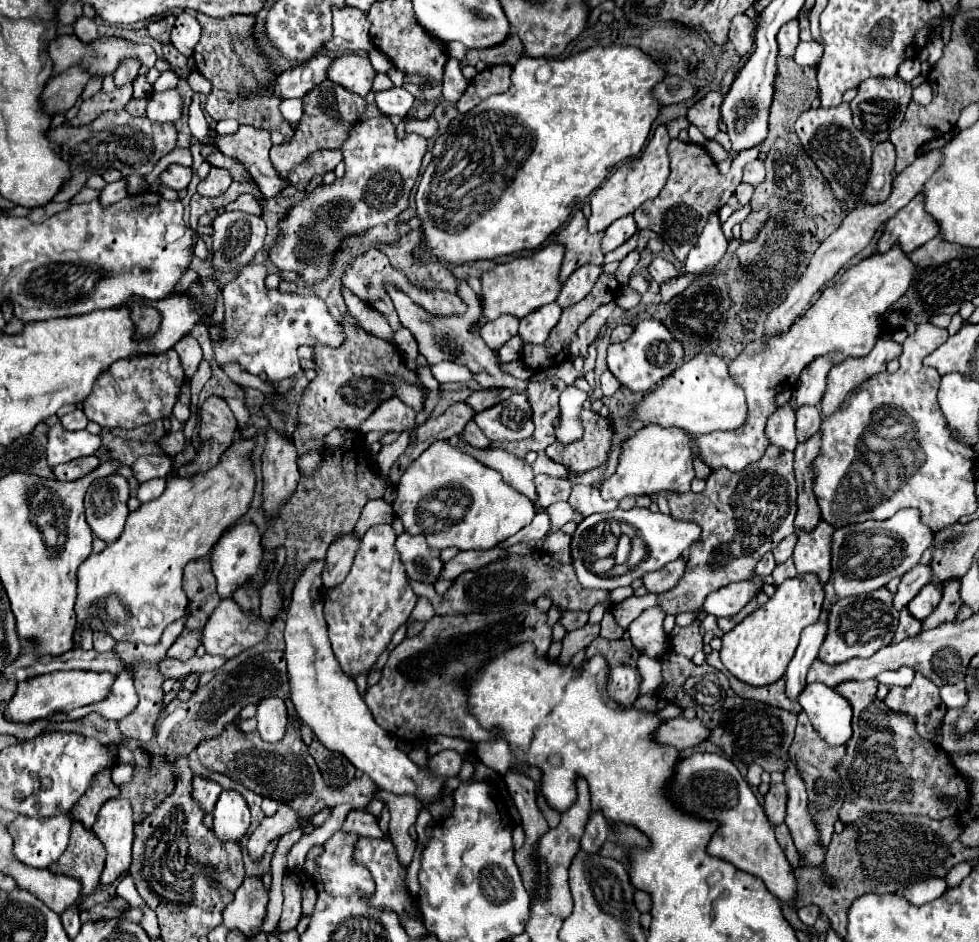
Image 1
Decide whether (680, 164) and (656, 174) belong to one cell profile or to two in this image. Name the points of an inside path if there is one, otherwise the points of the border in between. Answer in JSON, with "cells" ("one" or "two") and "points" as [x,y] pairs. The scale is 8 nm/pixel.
{"cells":"two","points":[[632,215],[643,203],[659,195],[661,189],[667,184],[667,179],[670,175],[667,147],[671,139]]}

